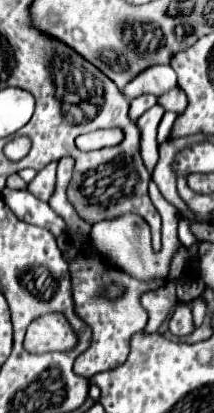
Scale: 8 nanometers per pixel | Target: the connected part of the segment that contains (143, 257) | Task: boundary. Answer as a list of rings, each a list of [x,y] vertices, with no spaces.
[[[125,213],[121,217],[103,219],[103,221],[95,223],[93,231],[91,231],[91,245],[101,251],[101,255],[107,259],[107,263],[111,267],[125,271],[143,283],[165,281],[169,277],[169,261],[173,259],[173,253],[169,257],[167,253],[153,251],[149,225],[145,225],[145,221],[135,213]]]

